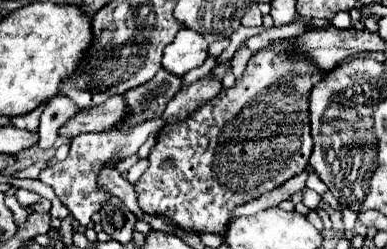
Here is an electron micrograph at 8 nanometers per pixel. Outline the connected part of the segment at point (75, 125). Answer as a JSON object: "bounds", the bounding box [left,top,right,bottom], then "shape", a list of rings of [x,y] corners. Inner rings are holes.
{"bounds":[59,95,125,139],"shape":[[[121,95],[117,97],[109,97],[109,101],[89,107],[89,109],[81,109],[77,115],[73,115],[65,125],[61,125],[59,135],[73,139],[81,133],[97,133],[97,131],[107,131],[113,129],[115,125],[119,125],[125,117],[125,101]]]}

